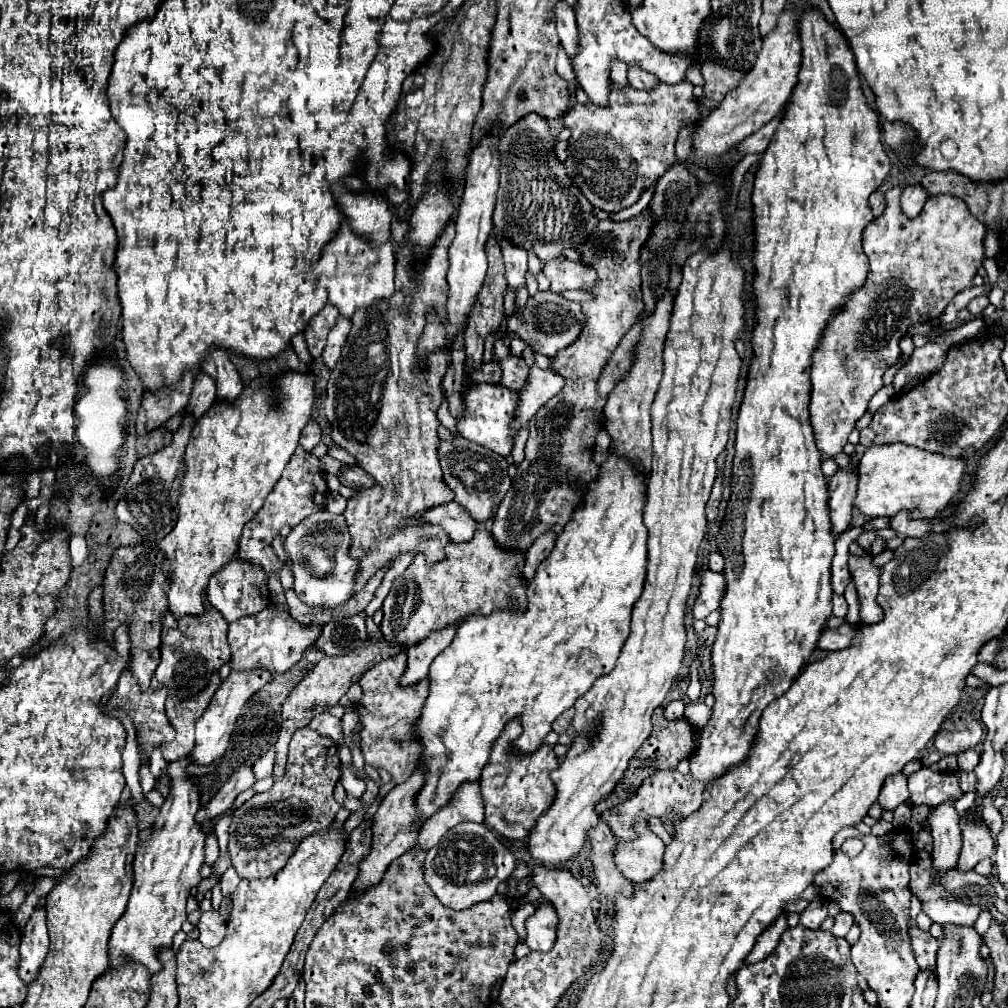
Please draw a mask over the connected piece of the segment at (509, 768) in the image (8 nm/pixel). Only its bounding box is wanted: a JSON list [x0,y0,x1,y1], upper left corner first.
[480,720,558,840]

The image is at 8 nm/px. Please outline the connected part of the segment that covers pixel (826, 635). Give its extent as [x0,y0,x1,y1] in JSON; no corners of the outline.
[818,622,858,652]

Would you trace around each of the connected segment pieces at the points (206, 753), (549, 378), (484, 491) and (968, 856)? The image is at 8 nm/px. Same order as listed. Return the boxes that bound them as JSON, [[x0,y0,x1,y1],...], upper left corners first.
[[192,672,270,766],[514,366,566,426],[438,438,510,524],[956,810,996,872]]

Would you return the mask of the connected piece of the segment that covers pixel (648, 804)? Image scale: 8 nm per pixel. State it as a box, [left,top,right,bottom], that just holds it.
[600,770,706,840]

